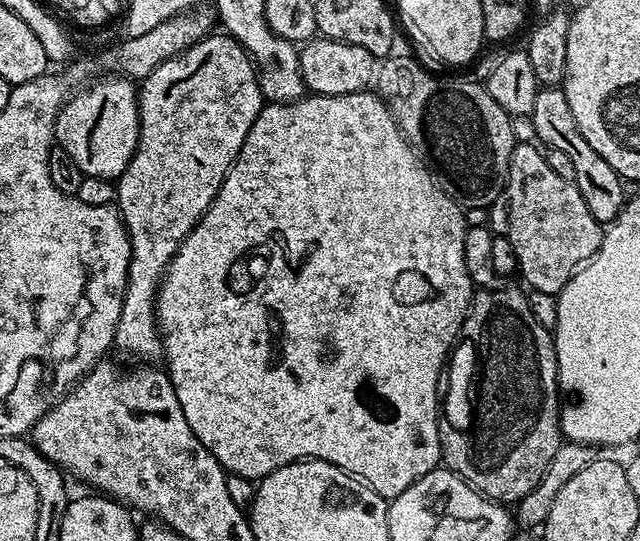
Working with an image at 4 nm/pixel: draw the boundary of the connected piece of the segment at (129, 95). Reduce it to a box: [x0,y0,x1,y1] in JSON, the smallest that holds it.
[54,78,138,181]

